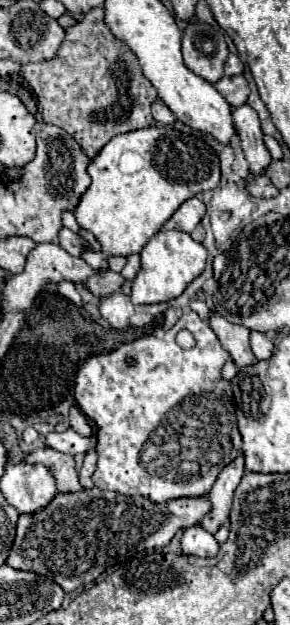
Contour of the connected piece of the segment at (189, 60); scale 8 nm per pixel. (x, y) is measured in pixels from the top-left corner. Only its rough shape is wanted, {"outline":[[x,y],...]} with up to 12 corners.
{"outline":[[190,21],[182,37],[188,69],[210,83],[228,57],[222,29]]}

